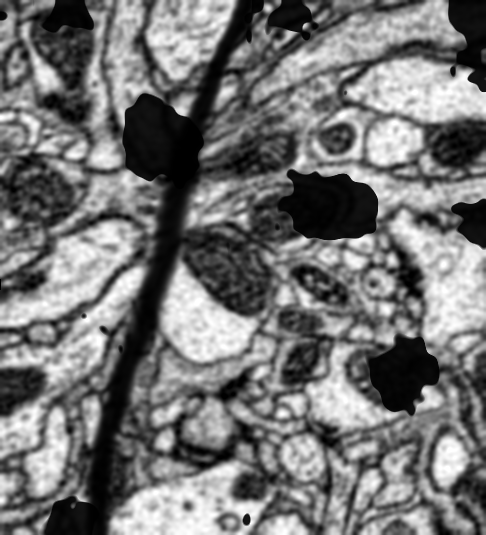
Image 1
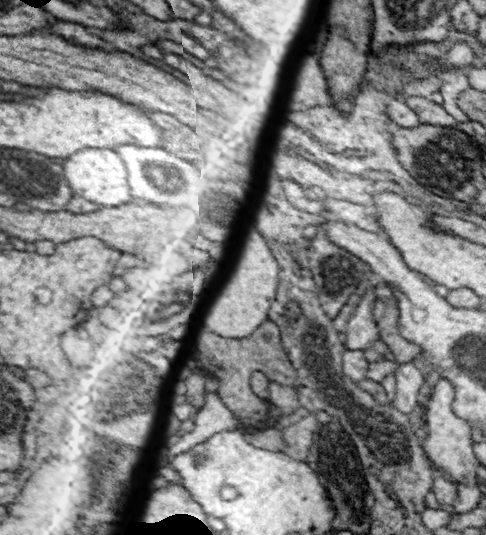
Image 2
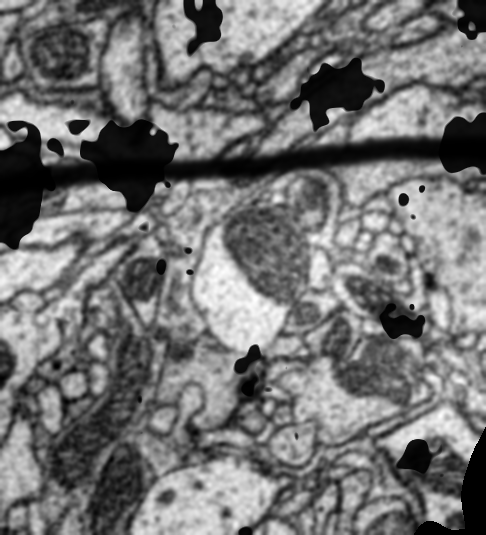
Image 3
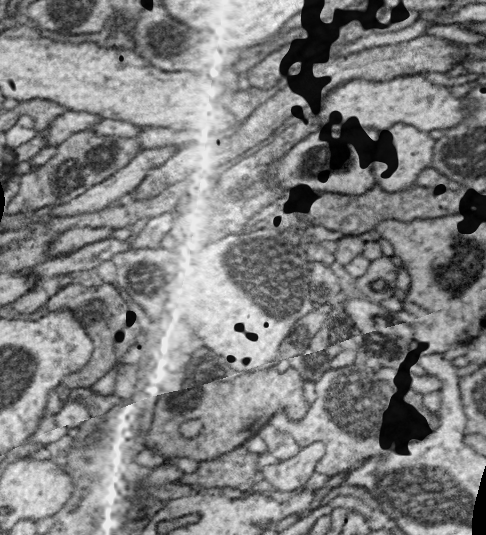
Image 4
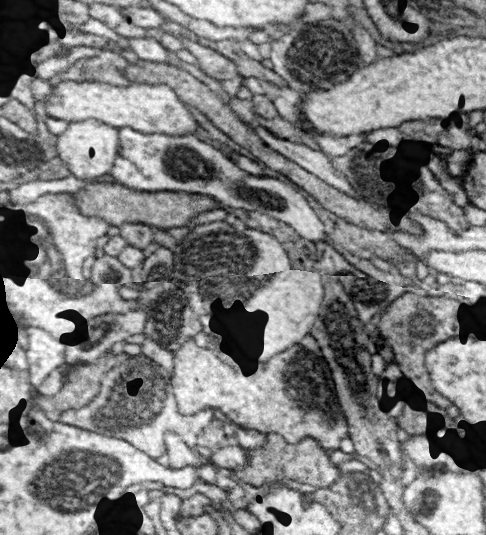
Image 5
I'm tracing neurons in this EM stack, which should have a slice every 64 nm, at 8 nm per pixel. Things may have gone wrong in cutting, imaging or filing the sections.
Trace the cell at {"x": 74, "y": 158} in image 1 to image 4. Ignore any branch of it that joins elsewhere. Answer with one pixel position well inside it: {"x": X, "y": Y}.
{"x": 113, "y": 127}

